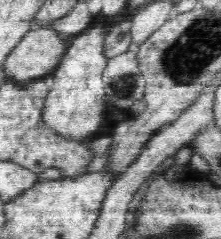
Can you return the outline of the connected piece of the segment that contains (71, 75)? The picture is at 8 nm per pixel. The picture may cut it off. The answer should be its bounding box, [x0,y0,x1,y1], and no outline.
[42,24,109,140]

